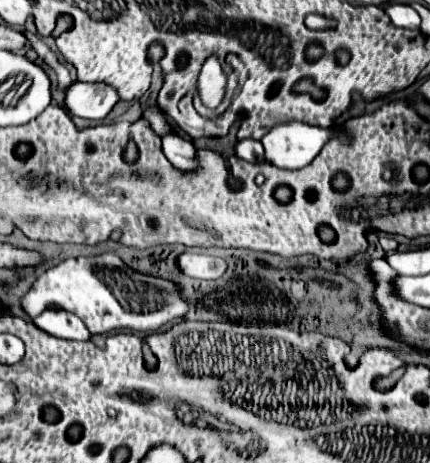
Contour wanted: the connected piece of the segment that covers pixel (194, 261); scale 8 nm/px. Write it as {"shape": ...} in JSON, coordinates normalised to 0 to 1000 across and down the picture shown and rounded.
{"shape":[[[423,546],[414,555],[419,581],[460,603],[502,603],[526,585],[526,564],[507,555],[484,555],[484,551],[456,551],[456,546]]]}

